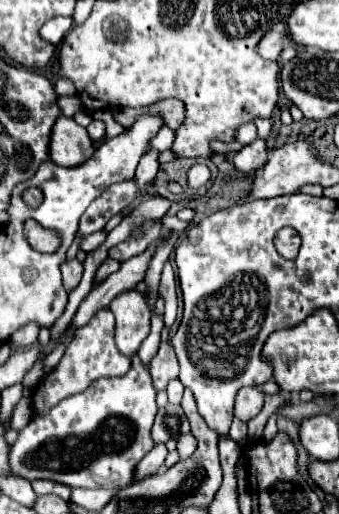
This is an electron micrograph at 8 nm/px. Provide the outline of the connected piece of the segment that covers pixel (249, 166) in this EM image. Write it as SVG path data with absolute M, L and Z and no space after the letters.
M255 138L251 144L243 146L235 154L233 162L235 162L235 168L239 172L243 172L243 174L251 174L251 172L261 170L265 166L265 162L267 162L267 146L265 146L265 142L261 138Z

